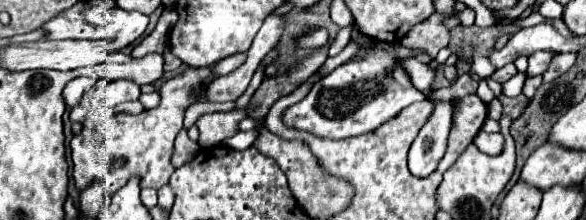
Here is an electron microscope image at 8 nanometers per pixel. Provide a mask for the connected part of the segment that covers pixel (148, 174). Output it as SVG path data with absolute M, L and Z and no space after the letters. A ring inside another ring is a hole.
M212 67L204 69L186 69L182 75L176 75L168 79L160 87L162 101L158 107L150 111L142 111L140 115L122 115L120 121L116 117L112 123L96 123L92 121L92 115L88 115L82 121L82 131L72 137L70 149L72 149L72 163L74 163L74 179L76 187L84 189L88 183L98 179L108 179L110 189L120 189L126 185L130 175L140 175L140 187L152 187L160 189L168 183L170 175L174 173L174 167L170 163L174 139L178 131L182 129L184 111L190 105L188 91L194 85L208 83L210 81ZM112 159L126 159L122 167L112 167Z

